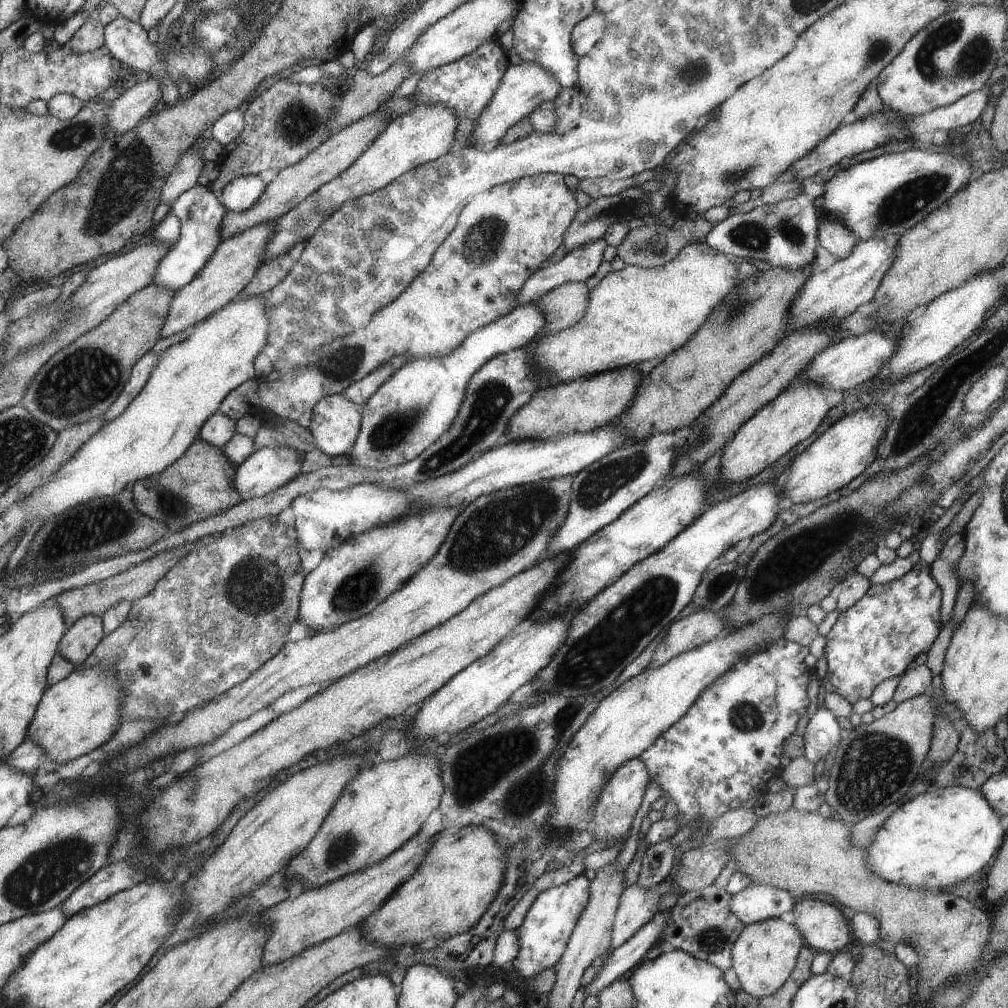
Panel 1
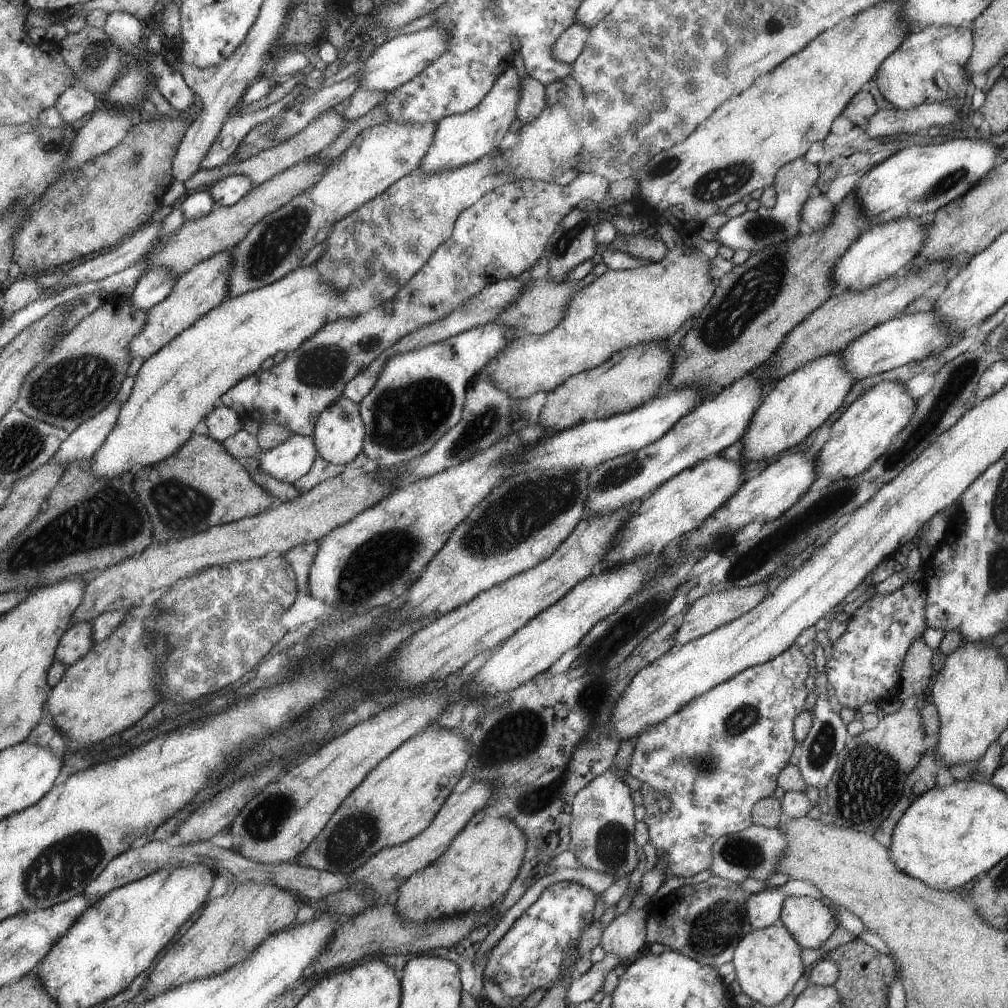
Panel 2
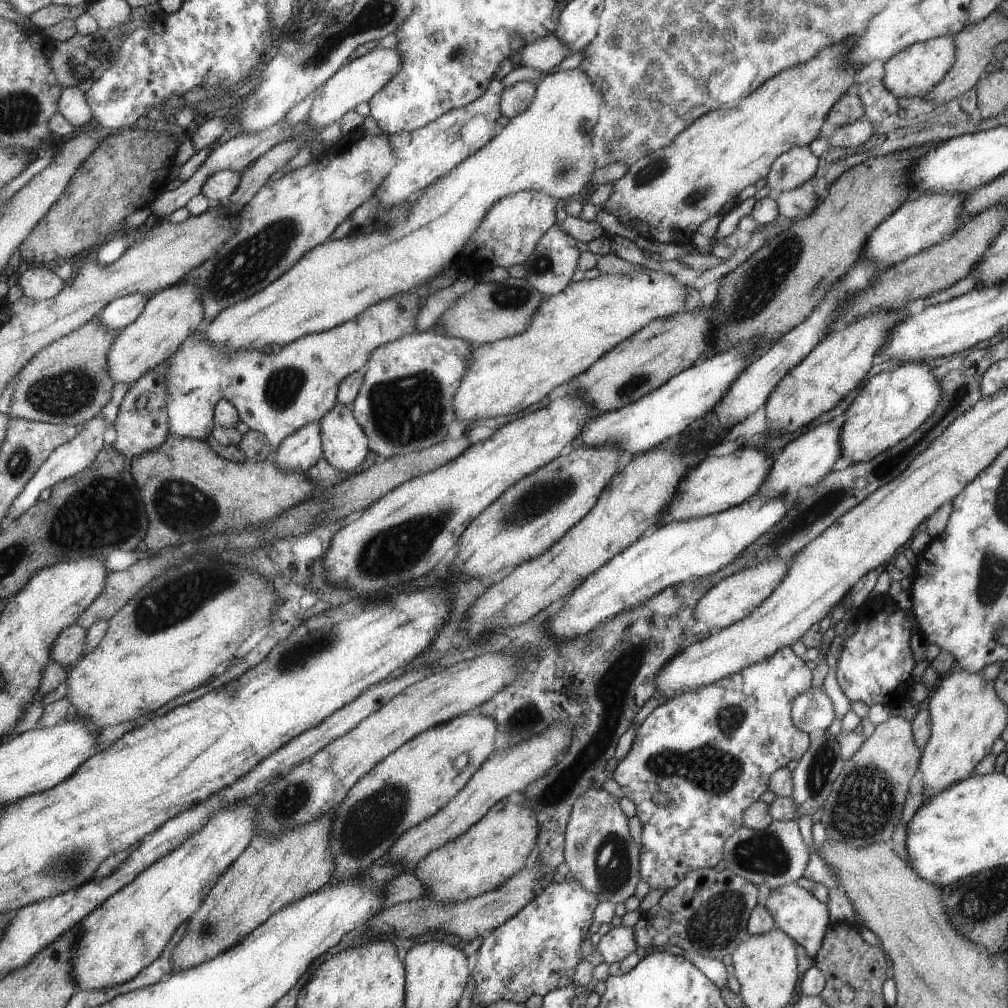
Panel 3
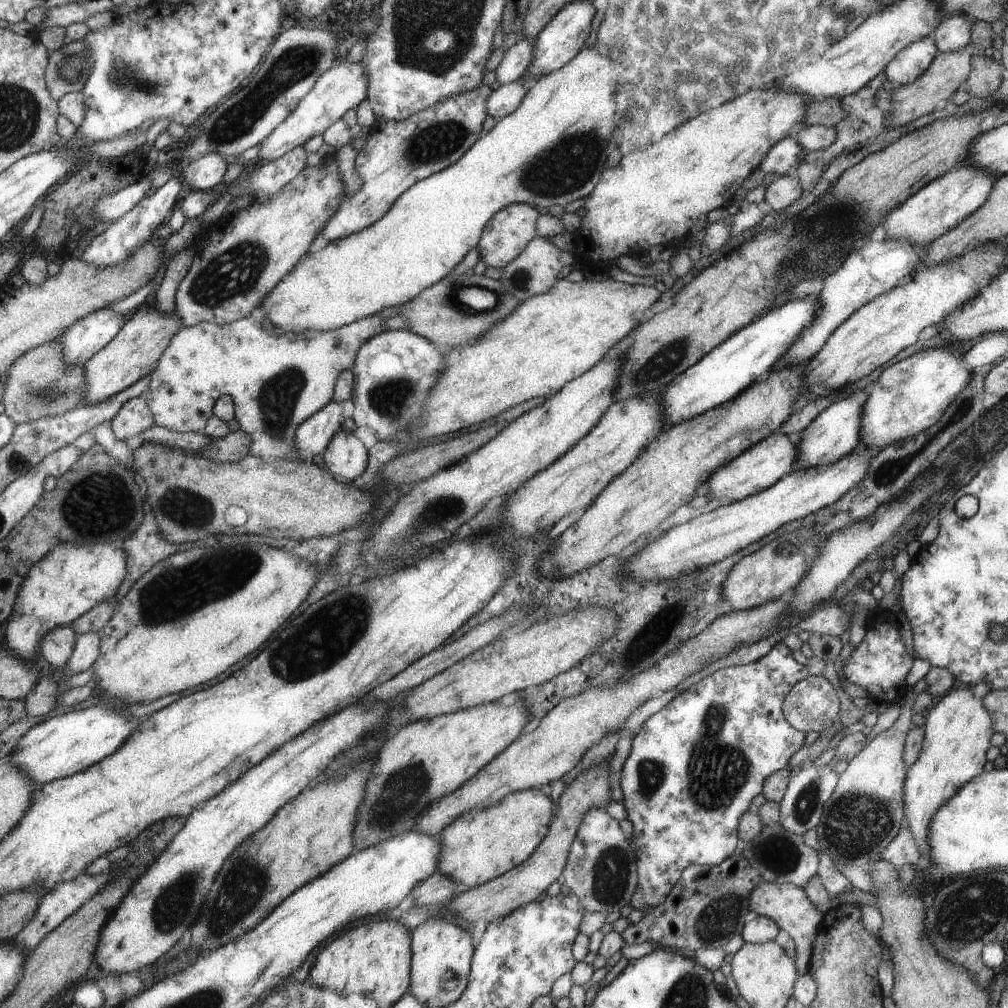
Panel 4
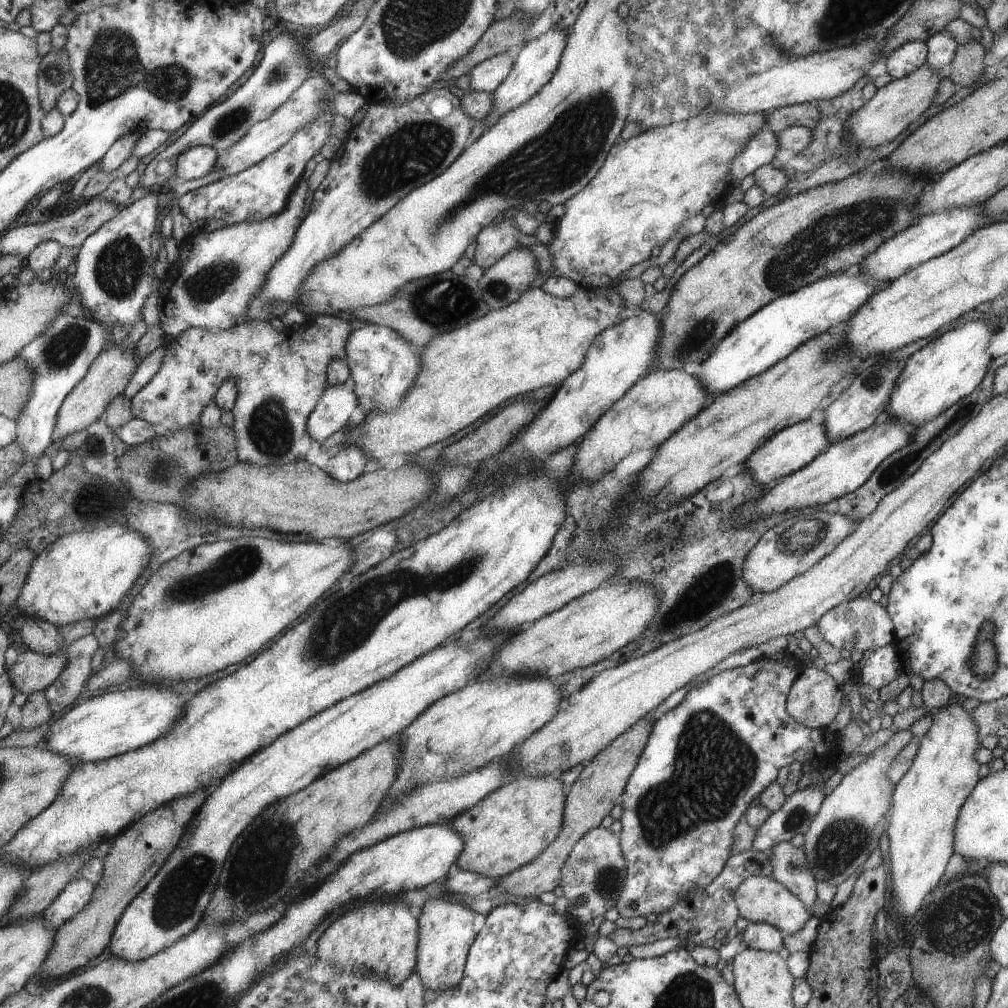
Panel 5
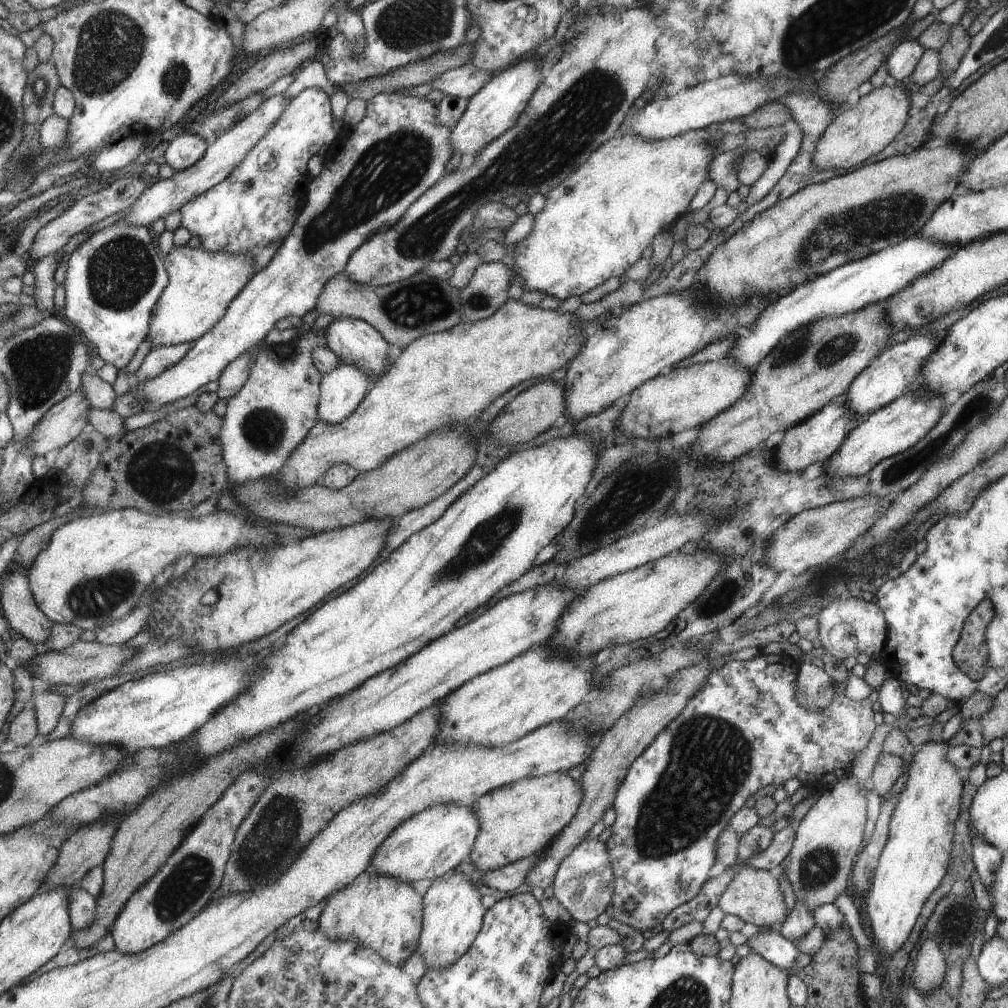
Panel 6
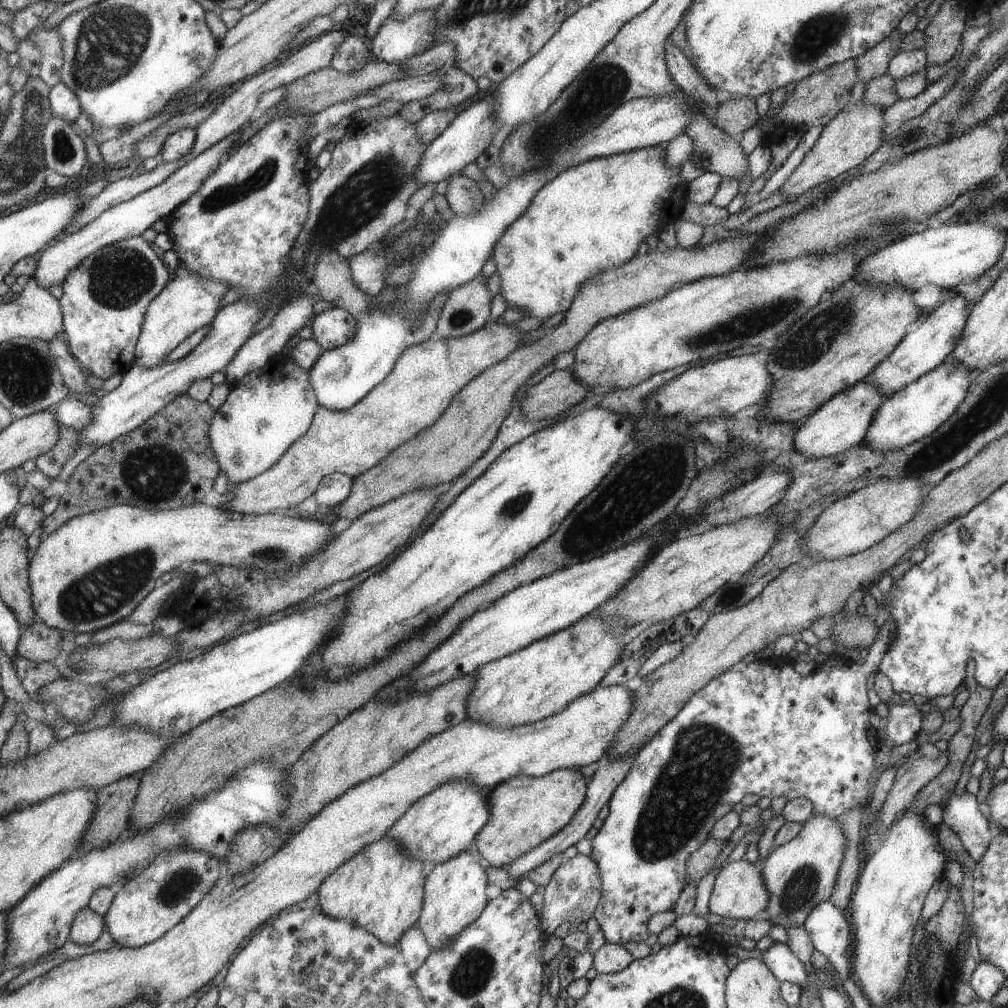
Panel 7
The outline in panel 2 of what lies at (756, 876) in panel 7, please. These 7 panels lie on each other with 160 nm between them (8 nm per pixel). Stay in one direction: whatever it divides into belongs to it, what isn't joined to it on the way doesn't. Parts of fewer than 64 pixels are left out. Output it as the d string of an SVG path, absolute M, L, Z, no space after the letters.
M802 894L787 896L781 902L778 921L803 949L819 948L835 930L829 908L825 908L821 900Z

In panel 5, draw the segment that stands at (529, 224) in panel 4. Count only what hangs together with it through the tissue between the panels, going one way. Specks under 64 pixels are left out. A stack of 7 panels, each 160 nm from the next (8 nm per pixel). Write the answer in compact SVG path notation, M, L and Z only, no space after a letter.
M507 210L501 222L483 228L475 236L475 252L472 264L477 264L482 269L490 268L499 258L506 256L512 249L518 248L517 237L521 232L511 224L511 216L515 210Z

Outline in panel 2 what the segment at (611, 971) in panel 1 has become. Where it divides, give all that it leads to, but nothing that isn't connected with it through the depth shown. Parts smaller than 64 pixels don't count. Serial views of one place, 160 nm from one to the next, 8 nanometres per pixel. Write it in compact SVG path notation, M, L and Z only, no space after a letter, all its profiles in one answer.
M605 954L603 960L594 963L588 972L577 976L577 978L573 977L569 982L569 986L567 986L567 990L565 990L565 996L563 996L565 1006L570 1003L578 1005L581 1002L590 1000L593 994L601 989L602 977L605 976L605 972L615 968L622 962L627 962L627 960L622 961L615 954Z

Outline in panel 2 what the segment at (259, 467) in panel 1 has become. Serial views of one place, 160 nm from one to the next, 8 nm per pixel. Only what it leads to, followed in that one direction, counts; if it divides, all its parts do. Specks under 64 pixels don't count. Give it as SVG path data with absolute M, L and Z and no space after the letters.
M294 433L277 447L262 452L259 466L275 480L292 484L307 474L317 454L312 435Z

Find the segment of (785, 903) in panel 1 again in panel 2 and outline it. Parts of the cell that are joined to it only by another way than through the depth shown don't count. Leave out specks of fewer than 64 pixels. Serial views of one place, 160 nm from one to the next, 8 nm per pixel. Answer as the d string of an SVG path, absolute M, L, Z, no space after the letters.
M796 879L789 880L782 886L773 888L766 887L764 890L761 890L761 892L757 892L757 894L749 895L749 900L747 900L747 919L749 920L751 931L761 930L776 924L779 919L781 902L783 902L787 896L798 896L799 894L817 900L823 899L821 892L819 892L819 888L815 888L815 886L813 886L813 884L809 884L809 882Z

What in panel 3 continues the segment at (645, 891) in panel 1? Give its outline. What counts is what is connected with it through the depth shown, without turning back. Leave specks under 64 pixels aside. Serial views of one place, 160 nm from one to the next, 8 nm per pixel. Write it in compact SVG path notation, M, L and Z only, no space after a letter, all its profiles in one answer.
M622 925L611 928L601 940L598 940L595 950L607 965L621 961L636 950L633 930Z

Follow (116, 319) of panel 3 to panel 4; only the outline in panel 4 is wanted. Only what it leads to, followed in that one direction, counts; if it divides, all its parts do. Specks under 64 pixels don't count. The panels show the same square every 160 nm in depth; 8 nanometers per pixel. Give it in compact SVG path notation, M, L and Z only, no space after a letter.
M105 308L75 322L65 334L55 340L63 346L63 362L85 367L93 356L101 352L121 332L128 322L124 313Z

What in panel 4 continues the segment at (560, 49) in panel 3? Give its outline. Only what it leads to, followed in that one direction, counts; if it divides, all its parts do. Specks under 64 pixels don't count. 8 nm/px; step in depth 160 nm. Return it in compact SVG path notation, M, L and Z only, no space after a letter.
M533 39L520 40L514 46L507 48L494 71L495 81L503 85L518 81L533 60Z

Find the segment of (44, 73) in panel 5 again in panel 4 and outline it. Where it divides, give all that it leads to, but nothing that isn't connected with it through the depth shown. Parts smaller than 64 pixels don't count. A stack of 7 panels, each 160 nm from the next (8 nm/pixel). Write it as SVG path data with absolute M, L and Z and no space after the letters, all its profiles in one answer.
M85 40L66 43L50 54L47 66L47 88L55 100L67 94L83 91L93 72L91 48Z

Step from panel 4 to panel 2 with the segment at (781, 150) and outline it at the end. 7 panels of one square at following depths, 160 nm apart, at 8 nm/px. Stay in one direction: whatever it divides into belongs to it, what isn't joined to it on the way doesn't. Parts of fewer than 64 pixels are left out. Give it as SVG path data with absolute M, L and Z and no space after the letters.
M804 157L795 158L791 162L787 162L777 170L775 178L771 182L771 188L775 190L776 202L771 210L760 209L755 212L752 217L735 216L731 218L715 232L714 240L721 246L727 246L732 251L742 249L749 254L753 254L771 246L771 244L779 244L787 238L793 238L798 234L797 224L799 224L799 210L805 204L805 200L809 198L809 189L815 185L818 178L818 169L815 164L809 164Z

